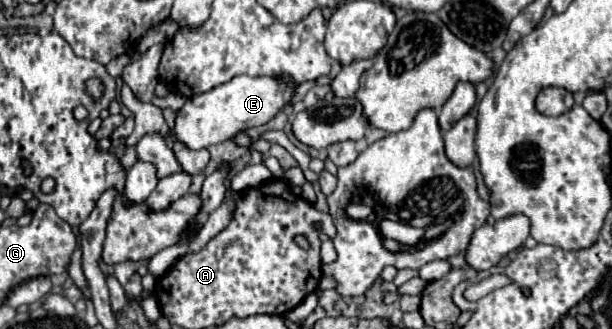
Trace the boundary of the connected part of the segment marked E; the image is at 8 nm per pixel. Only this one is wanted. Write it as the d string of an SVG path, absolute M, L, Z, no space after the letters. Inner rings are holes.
M281 73L277 77L237 75L231 81L185 101L183 109L177 111L175 139L185 143L189 149L205 149L209 145L229 141L241 131L269 123L279 111L283 111L291 103L295 89L297 85L287 73Z

